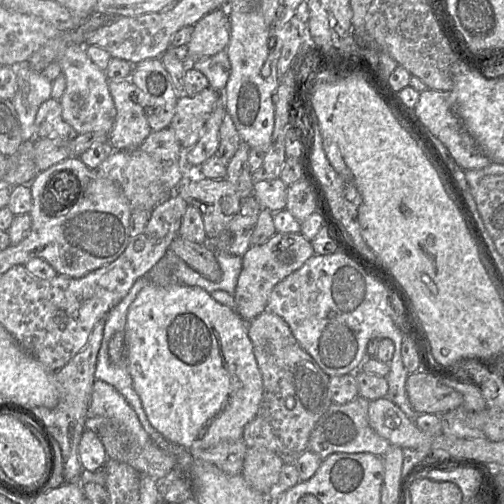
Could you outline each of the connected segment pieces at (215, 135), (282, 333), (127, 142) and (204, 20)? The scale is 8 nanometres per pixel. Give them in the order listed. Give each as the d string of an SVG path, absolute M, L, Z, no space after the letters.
M223 93L214 105L207 119L199 141L189 150L184 150L183 158L191 166L201 166L215 155L219 146L219 129L226 114Z
M265 310L248 322L248 337L262 376L263 393L255 417L245 425L242 440L247 448L263 448L276 454L284 464L294 464L308 449L309 436L333 403L328 390L329 376L298 344L287 324L277 315Z
M130 79L109 80L109 90L116 107L109 142L114 150L138 148L152 132L145 110L137 101L140 90Z
M227 9L214 10L202 17L195 25L190 41L187 44L187 67L202 58L208 58L225 50L231 34Z

